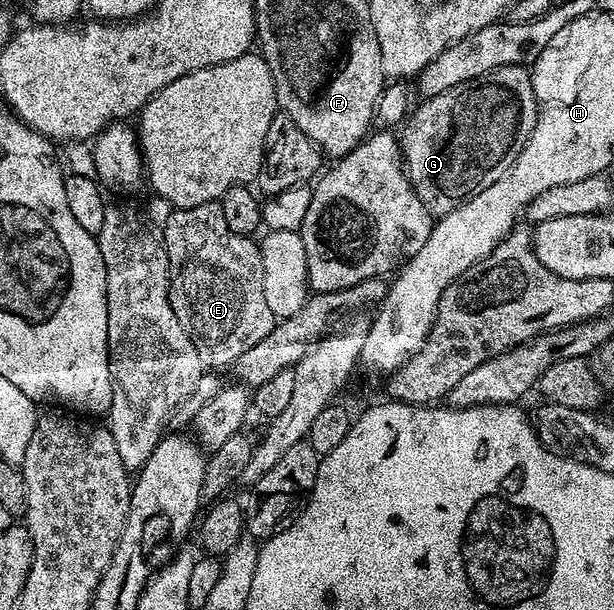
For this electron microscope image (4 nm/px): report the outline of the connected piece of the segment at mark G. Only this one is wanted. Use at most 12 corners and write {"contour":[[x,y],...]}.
{"contour":[[498,67],[411,110],[399,142],[429,213],[510,171],[532,75]]}

